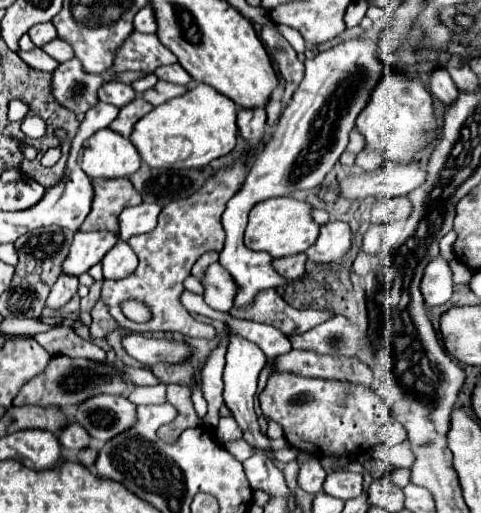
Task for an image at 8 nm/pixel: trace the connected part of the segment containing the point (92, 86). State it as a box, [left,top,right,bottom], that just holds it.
[52,59,102,115]

